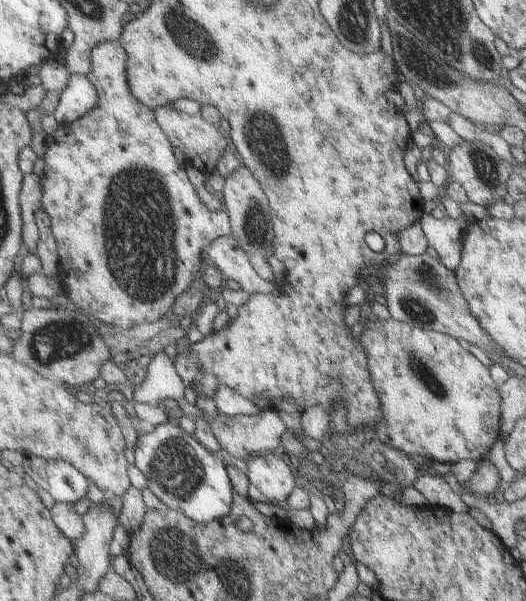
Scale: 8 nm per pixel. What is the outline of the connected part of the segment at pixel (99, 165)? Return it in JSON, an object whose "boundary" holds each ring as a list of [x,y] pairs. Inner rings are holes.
{"boundary":[[[105,41],[98,44],[92,56],[93,70],[88,74],[90,80],[96,84],[100,92],[99,106],[88,112],[84,118],[76,122],[64,123],[58,126],[49,139],[47,155],[45,156],[45,169],[42,175],[44,186],[44,209],[50,213],[53,220],[53,230],[57,236],[62,258],[62,282],[66,288],[66,294],[72,290],[72,298],[76,300],[73,304],[83,309],[97,323],[119,326],[124,329],[132,329],[134,326],[152,326],[152,322],[160,322],[160,319],[168,319],[172,312],[172,306],[176,304],[176,298],[184,292],[193,288],[196,280],[204,272],[206,260],[204,253],[213,246],[215,241],[221,237],[233,235],[233,225],[229,212],[224,210],[216,212],[208,208],[198,188],[194,186],[192,178],[188,176],[185,165],[180,164],[176,158],[174,146],[170,138],[166,136],[164,128],[160,126],[154,110],[136,99],[134,91],[131,90],[130,75],[127,72],[129,57],[126,48],[120,41]]]}

